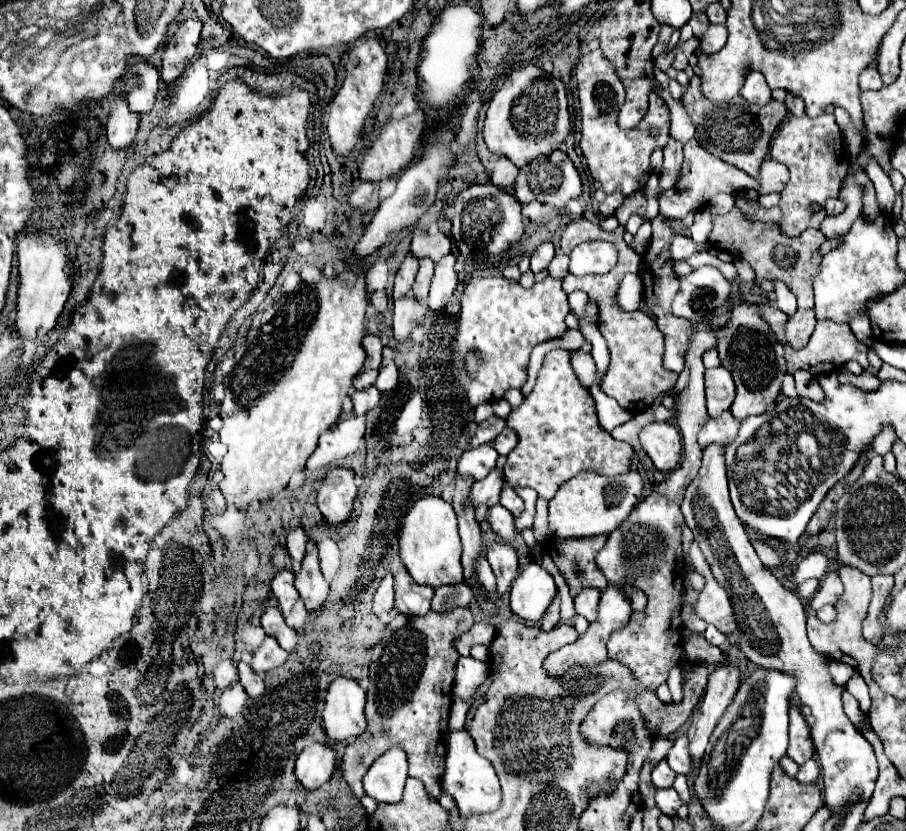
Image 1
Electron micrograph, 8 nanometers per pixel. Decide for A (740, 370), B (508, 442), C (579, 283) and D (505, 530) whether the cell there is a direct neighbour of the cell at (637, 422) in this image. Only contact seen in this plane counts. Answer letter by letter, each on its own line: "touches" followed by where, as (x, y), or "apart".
A: apart
B: apart
C: touches (641, 412)
D: apart

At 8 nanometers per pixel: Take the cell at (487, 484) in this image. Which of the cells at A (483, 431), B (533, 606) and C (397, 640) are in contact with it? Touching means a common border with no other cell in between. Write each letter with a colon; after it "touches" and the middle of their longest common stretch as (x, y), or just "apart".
A: apart
B: apart
C: apart

